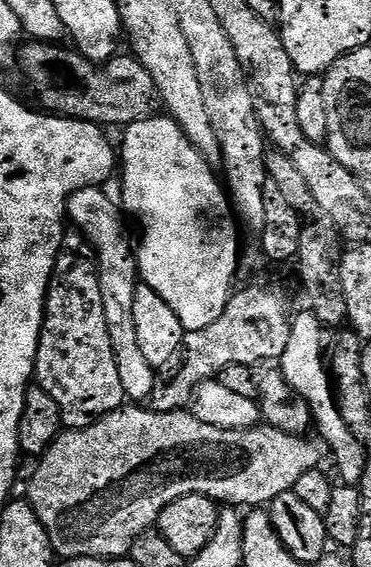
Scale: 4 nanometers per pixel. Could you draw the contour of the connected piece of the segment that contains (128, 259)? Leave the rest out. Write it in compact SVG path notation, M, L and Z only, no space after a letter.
M96 185L75 191L69 197L68 220L90 241L86 242L91 246L97 258L97 269L101 272L99 287L103 291L103 312L107 314L107 335L111 335L111 351L115 351L115 367L119 370L123 391L130 402L145 403L155 391L158 370L147 363L137 342L134 314L135 291L139 284L137 254L124 216L122 206L107 199L104 188Z

